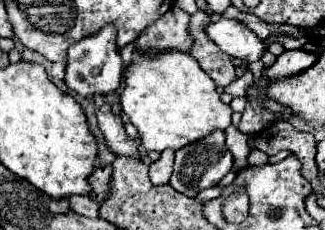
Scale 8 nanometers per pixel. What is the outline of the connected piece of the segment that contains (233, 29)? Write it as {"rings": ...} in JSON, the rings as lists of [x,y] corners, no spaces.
{"rings":[[[222,17],[220,21],[210,21],[204,31],[224,53],[242,61],[258,61],[264,53],[264,41],[256,37],[242,21]]]}

